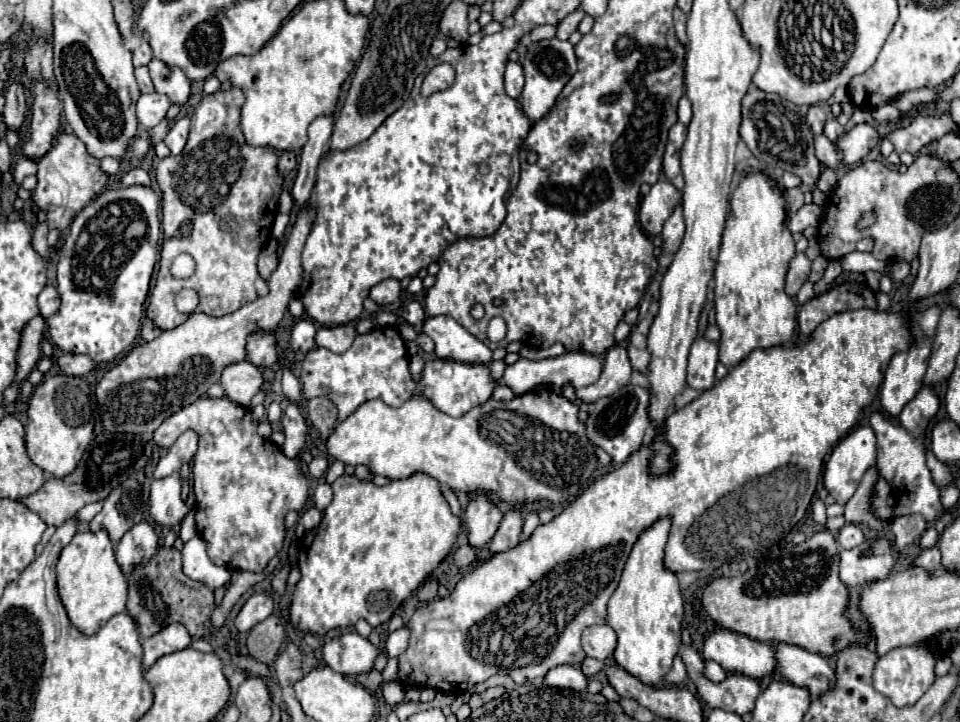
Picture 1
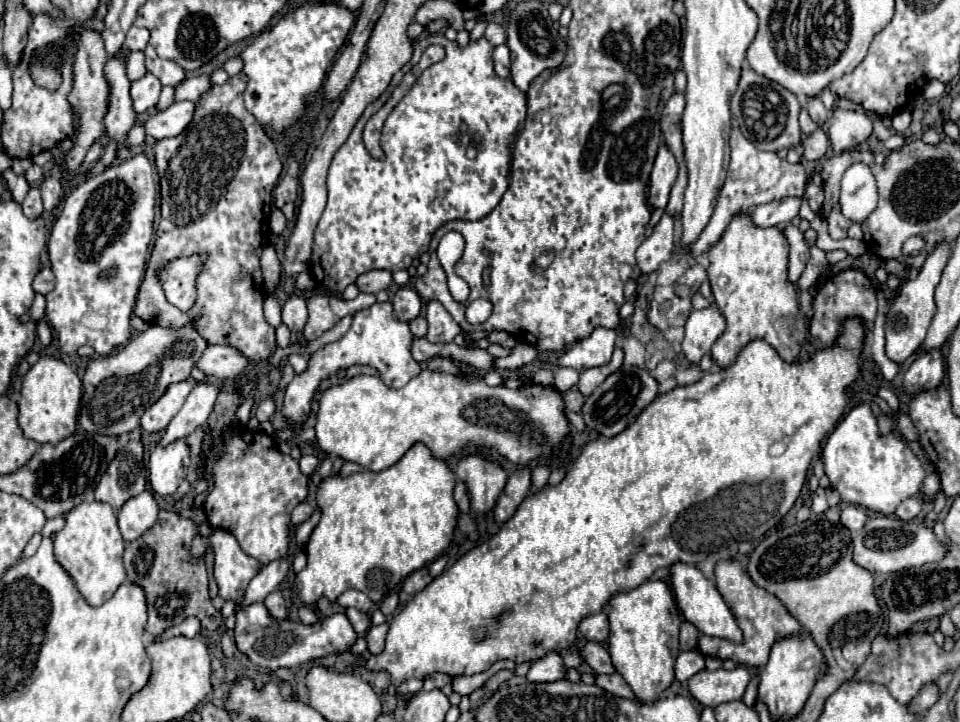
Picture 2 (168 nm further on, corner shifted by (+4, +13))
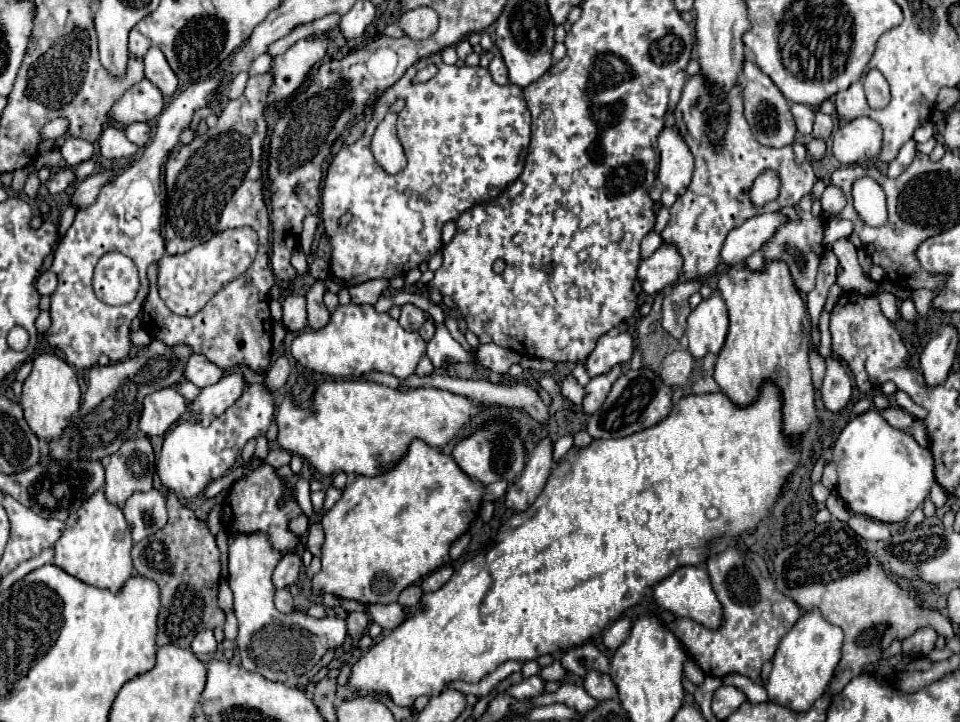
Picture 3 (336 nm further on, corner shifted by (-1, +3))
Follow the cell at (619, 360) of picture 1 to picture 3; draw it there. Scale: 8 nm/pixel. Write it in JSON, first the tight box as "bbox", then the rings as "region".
{"bbox":[583,366,621,414],"region":[[[615,366],[607,374],[591,378],[591,382],[585,386],[585,398],[583,398],[585,414],[593,414],[593,412],[597,412],[597,408],[601,408],[601,404],[607,398],[607,392],[613,386],[613,382],[617,380],[617,376],[621,376],[621,366]]]}

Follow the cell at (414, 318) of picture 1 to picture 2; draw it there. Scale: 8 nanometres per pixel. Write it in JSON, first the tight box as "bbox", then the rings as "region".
{"bbox":[392,288,422,322],"region":[[[400,288],[396,292],[392,304],[394,304],[396,318],[406,320],[406,322],[412,320],[412,318],[416,318],[420,314],[420,310],[422,310],[422,300],[420,300],[418,292],[412,290],[412,288]]]}

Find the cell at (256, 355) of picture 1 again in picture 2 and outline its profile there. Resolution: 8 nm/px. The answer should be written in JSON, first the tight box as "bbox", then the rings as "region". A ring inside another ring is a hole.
{"bbox":[134,72,282,362],"region":[[[242,72],[236,76],[230,76],[230,80],[222,86],[212,86],[196,102],[194,118],[186,126],[186,130],[176,138],[164,138],[154,146],[156,170],[160,174],[162,216],[160,216],[152,256],[150,256],[142,286],[138,290],[134,312],[148,324],[176,326],[176,328],[190,324],[194,316],[200,316],[202,322],[196,322],[196,330],[200,330],[200,334],[208,340],[208,344],[228,344],[238,348],[248,360],[262,362],[262,360],[268,360],[272,350],[276,348],[276,336],[274,336],[274,328],[266,322],[262,312],[264,278],[262,278],[258,258],[268,238],[268,212],[264,210],[264,206],[268,206],[268,200],[272,200],[272,190],[280,178],[282,162],[278,158],[274,142],[266,136],[264,128],[256,122],[256,118],[252,118],[252,114],[248,114],[248,110],[244,108],[244,102],[242,102],[244,88],[246,88],[246,76]],[[192,254],[206,254],[206,260],[196,280],[196,292],[198,292],[196,304],[188,312],[182,312],[180,308],[172,306],[166,300],[158,274],[166,268],[168,262],[180,256],[192,256]]]}

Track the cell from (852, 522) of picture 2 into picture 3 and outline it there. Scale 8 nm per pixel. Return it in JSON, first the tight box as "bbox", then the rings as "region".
{"bbox":[847,514,891,540],"region":[[[855,514],[849,518],[847,522],[861,538],[865,540],[887,540],[891,536],[887,524],[879,522],[879,520],[873,520],[869,516],[861,516],[861,514]]]}

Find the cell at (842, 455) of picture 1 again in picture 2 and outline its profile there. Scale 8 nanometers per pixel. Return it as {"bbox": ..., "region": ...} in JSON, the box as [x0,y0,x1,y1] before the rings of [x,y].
{"bbox":[822,404,926,514],"region":[[[870,404],[852,408],[830,434],[822,448],[826,476],[832,488],[846,504],[860,504],[880,514],[892,514],[900,502],[918,494],[926,476],[920,460],[912,454],[904,440],[894,434],[880,436],[876,416]]]}

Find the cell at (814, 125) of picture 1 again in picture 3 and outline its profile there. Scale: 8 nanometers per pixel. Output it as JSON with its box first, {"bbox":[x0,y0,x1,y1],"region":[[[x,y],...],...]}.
{"bbox":[813,112,833,140],"region":[[[817,112],[815,114],[815,124],[813,124],[813,136],[821,138],[821,140],[827,140],[831,136],[831,130],[833,130],[831,116],[827,116],[823,112]]]}

